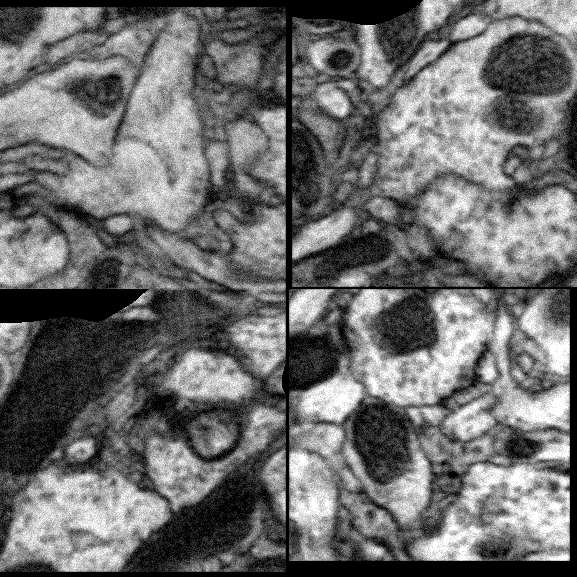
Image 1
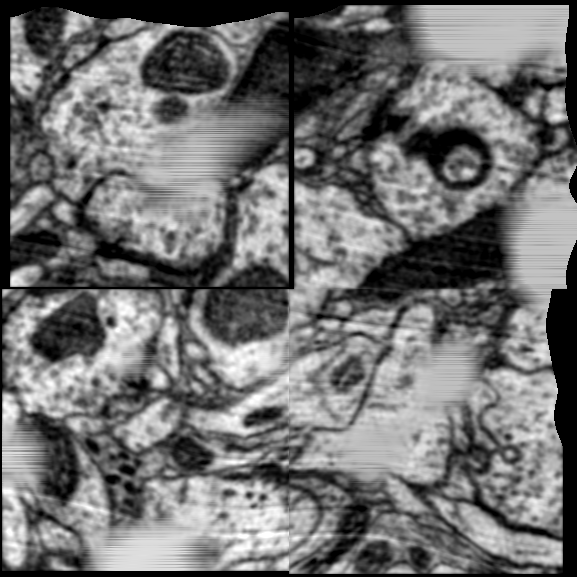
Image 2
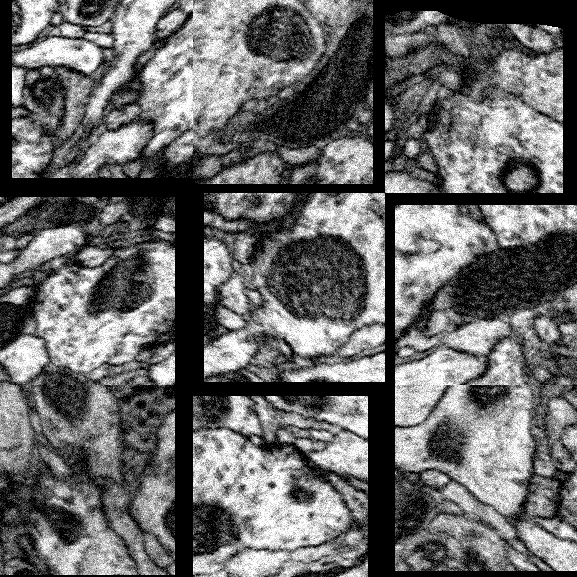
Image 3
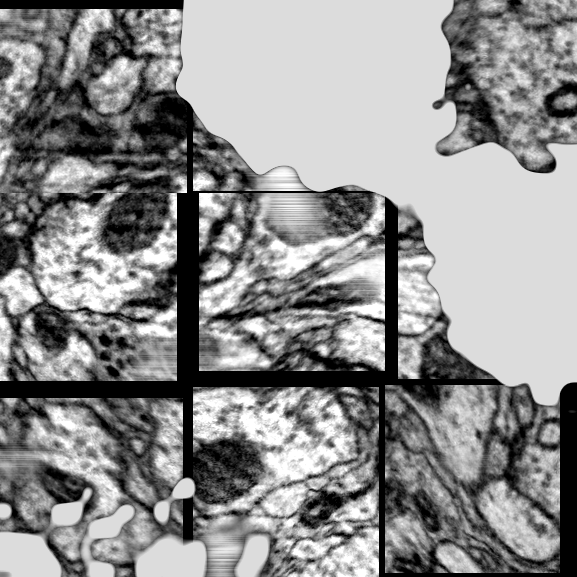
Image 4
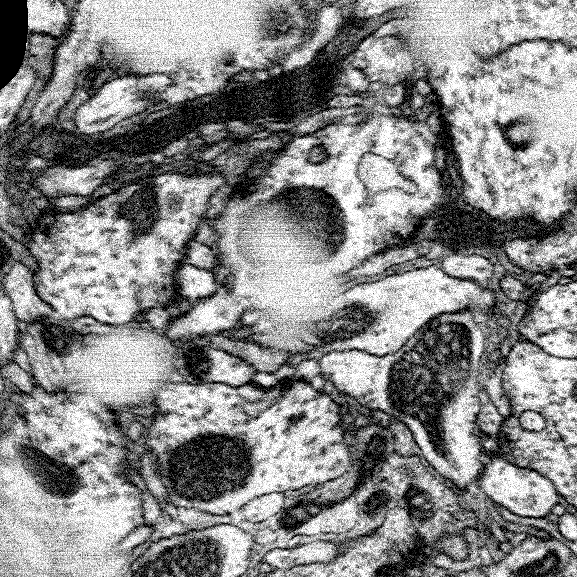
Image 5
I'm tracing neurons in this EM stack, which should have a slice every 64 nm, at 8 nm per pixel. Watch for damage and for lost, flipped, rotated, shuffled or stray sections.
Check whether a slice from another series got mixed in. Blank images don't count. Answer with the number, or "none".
none

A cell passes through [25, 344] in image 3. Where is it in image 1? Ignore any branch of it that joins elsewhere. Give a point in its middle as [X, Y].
[330, 403]

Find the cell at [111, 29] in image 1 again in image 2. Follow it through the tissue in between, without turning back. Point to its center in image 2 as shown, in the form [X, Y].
[343, 310]

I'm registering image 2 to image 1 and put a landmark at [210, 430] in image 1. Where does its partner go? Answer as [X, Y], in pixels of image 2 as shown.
[455, 155]

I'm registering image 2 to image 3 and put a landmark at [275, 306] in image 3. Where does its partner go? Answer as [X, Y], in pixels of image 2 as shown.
[207, 352]

